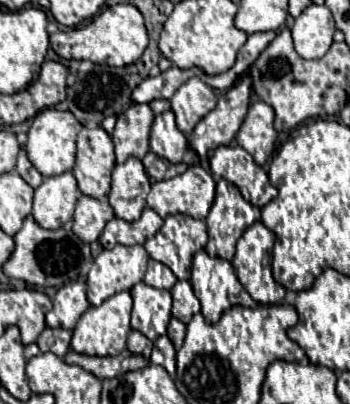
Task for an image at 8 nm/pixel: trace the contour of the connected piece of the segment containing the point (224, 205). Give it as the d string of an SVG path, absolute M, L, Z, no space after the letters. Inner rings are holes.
M218 180L216 182L216 200L214 200L214 206L210 208L210 214L206 218L208 236L210 236L210 240L206 244L206 252L210 256L216 256L216 258L232 260L238 238L256 220L260 220L260 208L254 206L254 204L250 204L248 200L244 200L242 194L240 194L240 190L238 190L238 186L234 186L232 182L226 182L226 180Z

